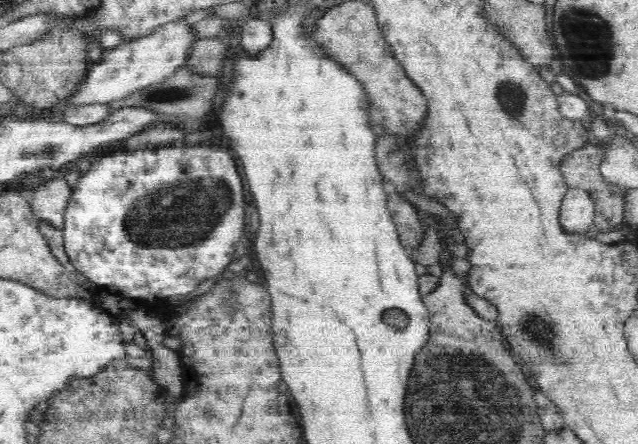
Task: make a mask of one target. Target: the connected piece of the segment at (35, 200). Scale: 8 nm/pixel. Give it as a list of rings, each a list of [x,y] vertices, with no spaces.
[[[51,179],[34,192],[29,207],[39,221],[43,219],[62,229],[67,201],[72,190],[73,187],[66,180]]]

